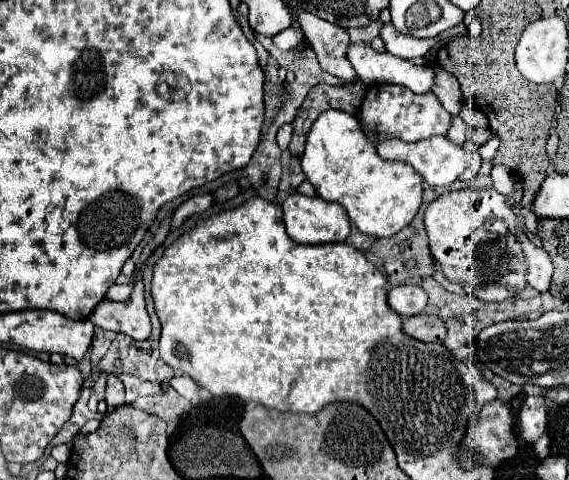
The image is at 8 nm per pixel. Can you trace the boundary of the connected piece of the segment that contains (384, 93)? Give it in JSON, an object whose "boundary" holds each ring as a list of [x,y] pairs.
{"boundary":[[[402,85],[370,87],[358,117],[378,137],[398,137],[402,141],[422,141],[432,135],[446,135],[452,121],[450,113],[440,105],[434,93],[416,95]]]}

